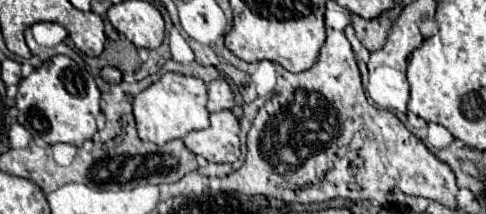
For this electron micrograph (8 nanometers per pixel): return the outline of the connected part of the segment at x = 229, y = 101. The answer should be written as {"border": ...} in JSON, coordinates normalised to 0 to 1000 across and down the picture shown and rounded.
{"border":[[[449,364],[428,393],[428,523],[473,514],[481,495],[481,439],[461,364]]]}

